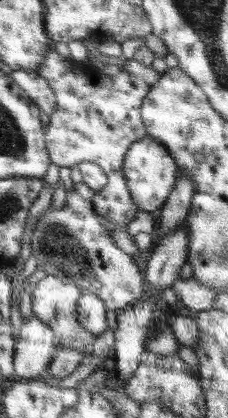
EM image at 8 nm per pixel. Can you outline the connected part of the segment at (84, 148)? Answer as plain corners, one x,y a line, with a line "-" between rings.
49,46
47,52
45,52
43,63
36,72
48,81
54,91
57,104
57,109
52,114
48,114
49,124
43,130
45,148
48,151
51,163
56,164
59,168
72,168
83,161
98,164
98,167
106,174
107,184
102,190
96,191
91,199
93,210
102,218
113,222
113,224
127,226
131,220
136,218
140,209
134,205
132,195
128,191
128,183
126,183
123,172
123,162
130,146
147,136
144,123
142,123
140,107
151,86
144,79
136,77
136,75
125,70
116,75
108,76
97,72
92,66
82,68
80,65
76,65
77,63
78,61
63,58
53,47

